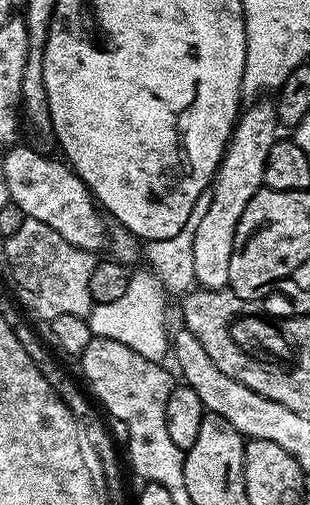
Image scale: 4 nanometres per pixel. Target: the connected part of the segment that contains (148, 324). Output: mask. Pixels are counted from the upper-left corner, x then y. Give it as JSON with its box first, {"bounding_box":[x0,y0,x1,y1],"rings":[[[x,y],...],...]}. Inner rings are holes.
{"bounding_box":[86,191,211,361],"rings":[[[211,191],[204,192],[198,202],[194,202],[194,210],[190,210],[190,218],[186,218],[186,226],[174,234],[174,238],[162,238],[161,240],[147,241],[148,264],[156,271],[152,272],[133,271],[128,277],[126,294],[117,298],[114,302],[106,302],[93,307],[86,319],[93,337],[113,339],[122,342],[137,351],[142,358],[152,361],[163,361],[170,352],[170,328],[164,325],[164,284],[196,284],[194,274],[194,230],[198,230],[206,210],[210,206]],[[160,279],[160,280],[159,280]]]}

